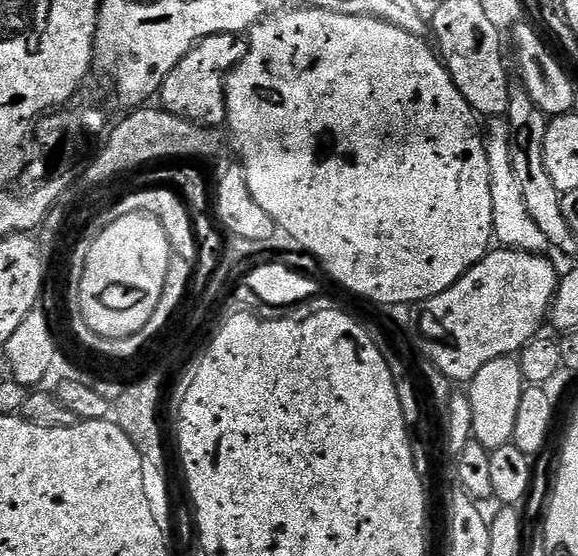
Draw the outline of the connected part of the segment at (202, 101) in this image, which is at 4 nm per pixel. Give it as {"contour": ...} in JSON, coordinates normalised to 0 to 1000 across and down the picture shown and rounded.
{"contour":[[[377,61],[348,72],[282,146],[280,196],[330,219],[384,228],[393,216],[393,138],[426,97],[427,76],[410,61]]]}

